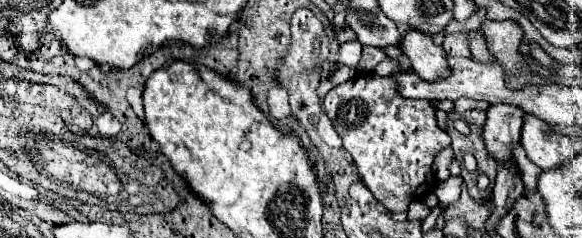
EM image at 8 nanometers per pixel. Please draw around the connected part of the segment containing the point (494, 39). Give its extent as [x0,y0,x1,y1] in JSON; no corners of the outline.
[479,17,541,91]

